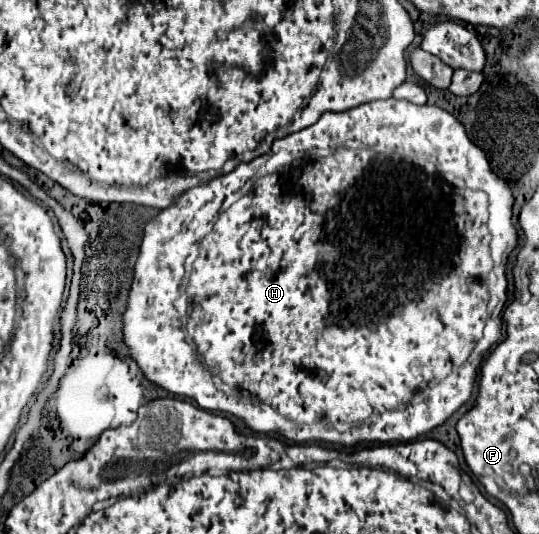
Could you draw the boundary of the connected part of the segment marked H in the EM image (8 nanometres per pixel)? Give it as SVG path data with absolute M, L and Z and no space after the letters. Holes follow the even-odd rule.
M395 98L367 102L363 106L357 106L339 114L327 112L313 126L303 128L295 134L289 134L281 140L275 140L273 148L265 156L259 156L249 164L239 164L231 174L219 176L207 186L191 188L183 196L179 196L175 206L161 210L145 226L141 254L135 264L137 274L135 274L135 282L131 284L129 304L123 316L125 344L131 350L131 358L141 366L143 374L153 384L173 394L181 394L181 396L197 400L197 404L203 410L221 410L221 412L233 414L245 420L249 428L261 434L275 432L289 440L295 440L295 443L327 440L327 442L337 442L343 446L415 440L417 436L443 424L469 398L469 394L473 392L475 370L483 354L491 348L493 342L497 342L497 330L501 328L499 314L505 306L505 286L507 286L505 262L509 252L517 246L517 230L511 224L511 208L513 208L513 196L509 186L491 170L483 150L471 144L463 124L449 112L437 106L429 106L429 104L415 106L409 100L395 100ZM313 150L326 150L326 156L319 153L318 156L305 156Z

